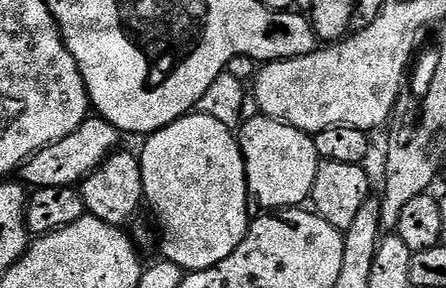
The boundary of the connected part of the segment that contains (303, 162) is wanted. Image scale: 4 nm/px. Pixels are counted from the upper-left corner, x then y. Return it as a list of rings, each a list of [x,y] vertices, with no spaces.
[[[263,114],[243,121],[236,133],[247,170],[251,215],[301,207],[311,197],[320,159],[316,141],[309,133]]]

